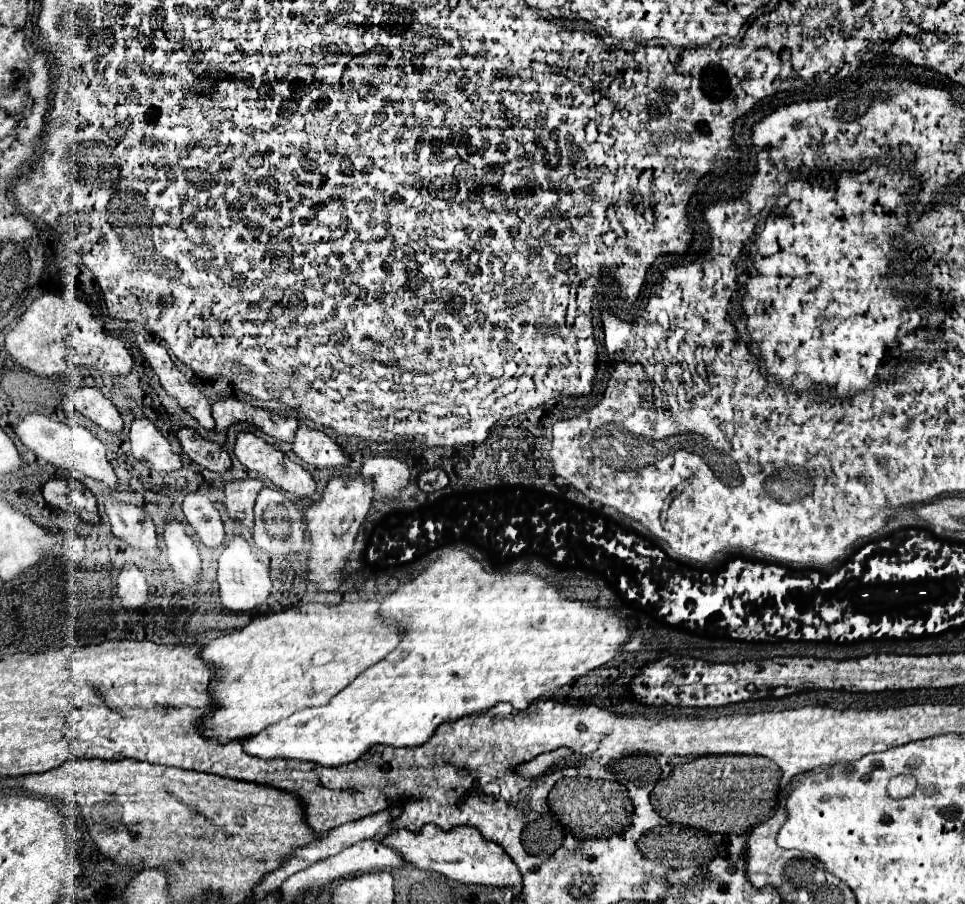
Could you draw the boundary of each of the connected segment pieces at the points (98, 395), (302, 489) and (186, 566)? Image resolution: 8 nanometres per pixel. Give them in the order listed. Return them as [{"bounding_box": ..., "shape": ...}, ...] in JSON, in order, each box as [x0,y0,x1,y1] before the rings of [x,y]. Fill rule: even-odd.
[{"bounding_box":[70,388,122,432],"shape":[[[78,388],[72,396],[70,396],[72,406],[84,414],[88,420],[92,420],[94,424],[110,430],[110,432],[118,432],[122,430],[122,418],[118,408],[96,388]]]},{"bounding_box":[234,430,316,498],"shape":[[[244,430],[244,432],[238,434],[234,454],[236,454],[236,458],[238,458],[248,470],[256,472],[256,474],[262,476],[262,478],[272,480],[278,488],[282,488],[282,490],[286,490],[286,492],[290,492],[290,494],[294,494],[294,496],[300,496],[300,498],[302,498],[302,496],[310,496],[310,494],[314,494],[314,490],[316,490],[316,482],[314,482],[314,478],[310,476],[310,472],[308,472],[306,468],[302,468],[298,462],[290,460],[282,450],[278,450],[278,446],[262,440],[260,436],[256,436],[256,434],[250,432],[250,430]]]},{"bounding_box":[164,516,200,584],"shape":[[[168,516],[166,520],[164,544],[168,552],[168,562],[178,574],[180,582],[194,584],[200,572],[200,552],[194,540],[186,534],[184,524],[174,516]]]}]

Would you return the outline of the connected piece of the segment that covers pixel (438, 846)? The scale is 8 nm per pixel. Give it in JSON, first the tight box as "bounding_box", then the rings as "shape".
{"bounding_box":[382,824,522,886],"shape":[[[424,824],[422,832],[406,832],[406,828],[394,828],[382,838],[382,844],[390,844],[396,852],[406,856],[406,864],[440,872],[452,880],[470,882],[470,884],[484,884],[484,886],[522,886],[522,874],[514,860],[504,852],[500,844],[486,840],[478,828],[470,826],[456,826],[450,832],[442,832],[436,824]]]}

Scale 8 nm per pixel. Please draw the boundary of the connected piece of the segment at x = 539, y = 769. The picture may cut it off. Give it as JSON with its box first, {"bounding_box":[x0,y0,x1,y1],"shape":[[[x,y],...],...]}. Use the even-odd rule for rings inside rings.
{"bounding_box":[516,748,570,780],"shape":[[[558,748],[558,750],[550,752],[550,754],[540,754],[534,760],[530,760],[526,764],[520,764],[516,768],[516,774],[526,778],[526,780],[528,778],[538,778],[538,776],[546,774],[554,764],[558,764],[562,760],[570,760],[570,750],[568,748]]]}

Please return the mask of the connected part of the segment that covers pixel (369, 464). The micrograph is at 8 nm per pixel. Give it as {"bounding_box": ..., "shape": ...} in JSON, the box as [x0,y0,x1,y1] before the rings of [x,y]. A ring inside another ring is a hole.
{"bounding_box":[360,454,410,496],"shape":[[[370,454],[360,468],[362,476],[370,480],[374,476],[374,492],[382,496],[398,496],[398,492],[408,484],[410,470],[406,462],[396,456]]]}

